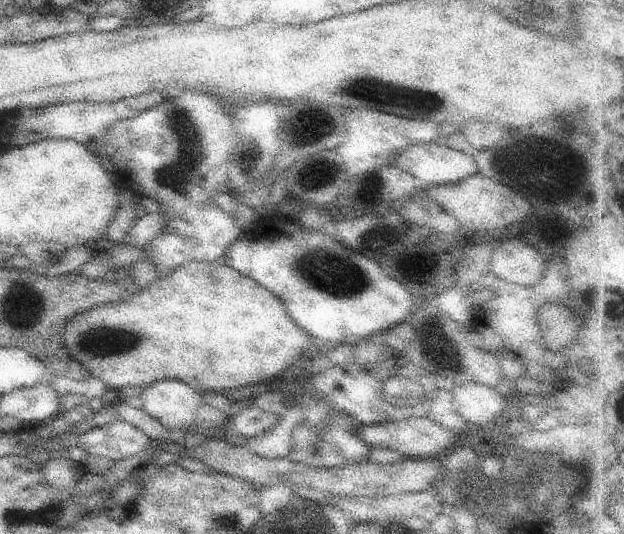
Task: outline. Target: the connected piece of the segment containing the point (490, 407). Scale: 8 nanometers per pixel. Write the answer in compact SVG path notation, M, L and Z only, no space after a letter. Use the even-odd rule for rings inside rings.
M482 383L451 388L454 406L468 424L488 426L506 408L506 398Z

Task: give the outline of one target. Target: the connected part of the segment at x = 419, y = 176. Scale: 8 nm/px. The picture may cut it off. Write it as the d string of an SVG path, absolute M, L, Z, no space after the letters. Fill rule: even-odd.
M438 141L410 146L400 156L396 154L396 158L392 160L392 166L408 169L409 173L418 180L420 187L458 182L458 180L464 180L464 178L468 178L478 171L471 150L460 150L455 142L441 144Z

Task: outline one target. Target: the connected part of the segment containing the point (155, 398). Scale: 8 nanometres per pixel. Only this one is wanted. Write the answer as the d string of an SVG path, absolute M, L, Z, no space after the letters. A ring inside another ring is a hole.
M173 378L158 380L142 389L142 408L166 430L189 432L195 429L198 409L204 404L204 393Z

